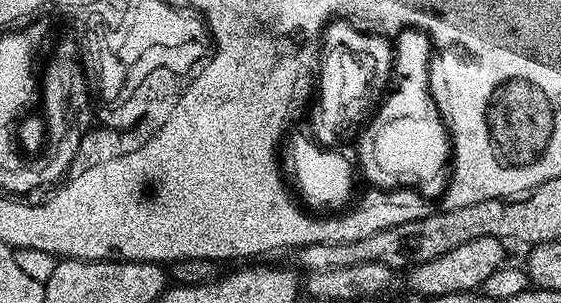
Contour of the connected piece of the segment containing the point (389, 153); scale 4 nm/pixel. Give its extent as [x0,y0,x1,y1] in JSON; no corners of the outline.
[307,32,457,221]

